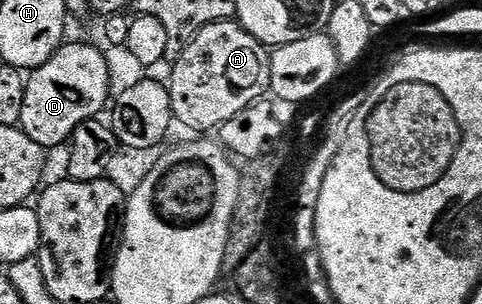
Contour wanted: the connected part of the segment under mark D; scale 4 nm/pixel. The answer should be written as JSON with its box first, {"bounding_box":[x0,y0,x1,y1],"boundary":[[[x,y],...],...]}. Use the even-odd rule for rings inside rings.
{"bounding_box":[19,42,112,149],"boundary":[[[65,42],[42,66],[37,67],[26,79],[26,101],[22,101],[22,117],[19,128],[40,147],[51,149],[51,147],[63,148],[69,142],[78,129],[78,125],[85,123],[87,119],[97,118],[100,110],[107,108],[110,103],[108,90],[112,87],[112,71],[108,68],[108,59],[96,47],[88,43]]]}

